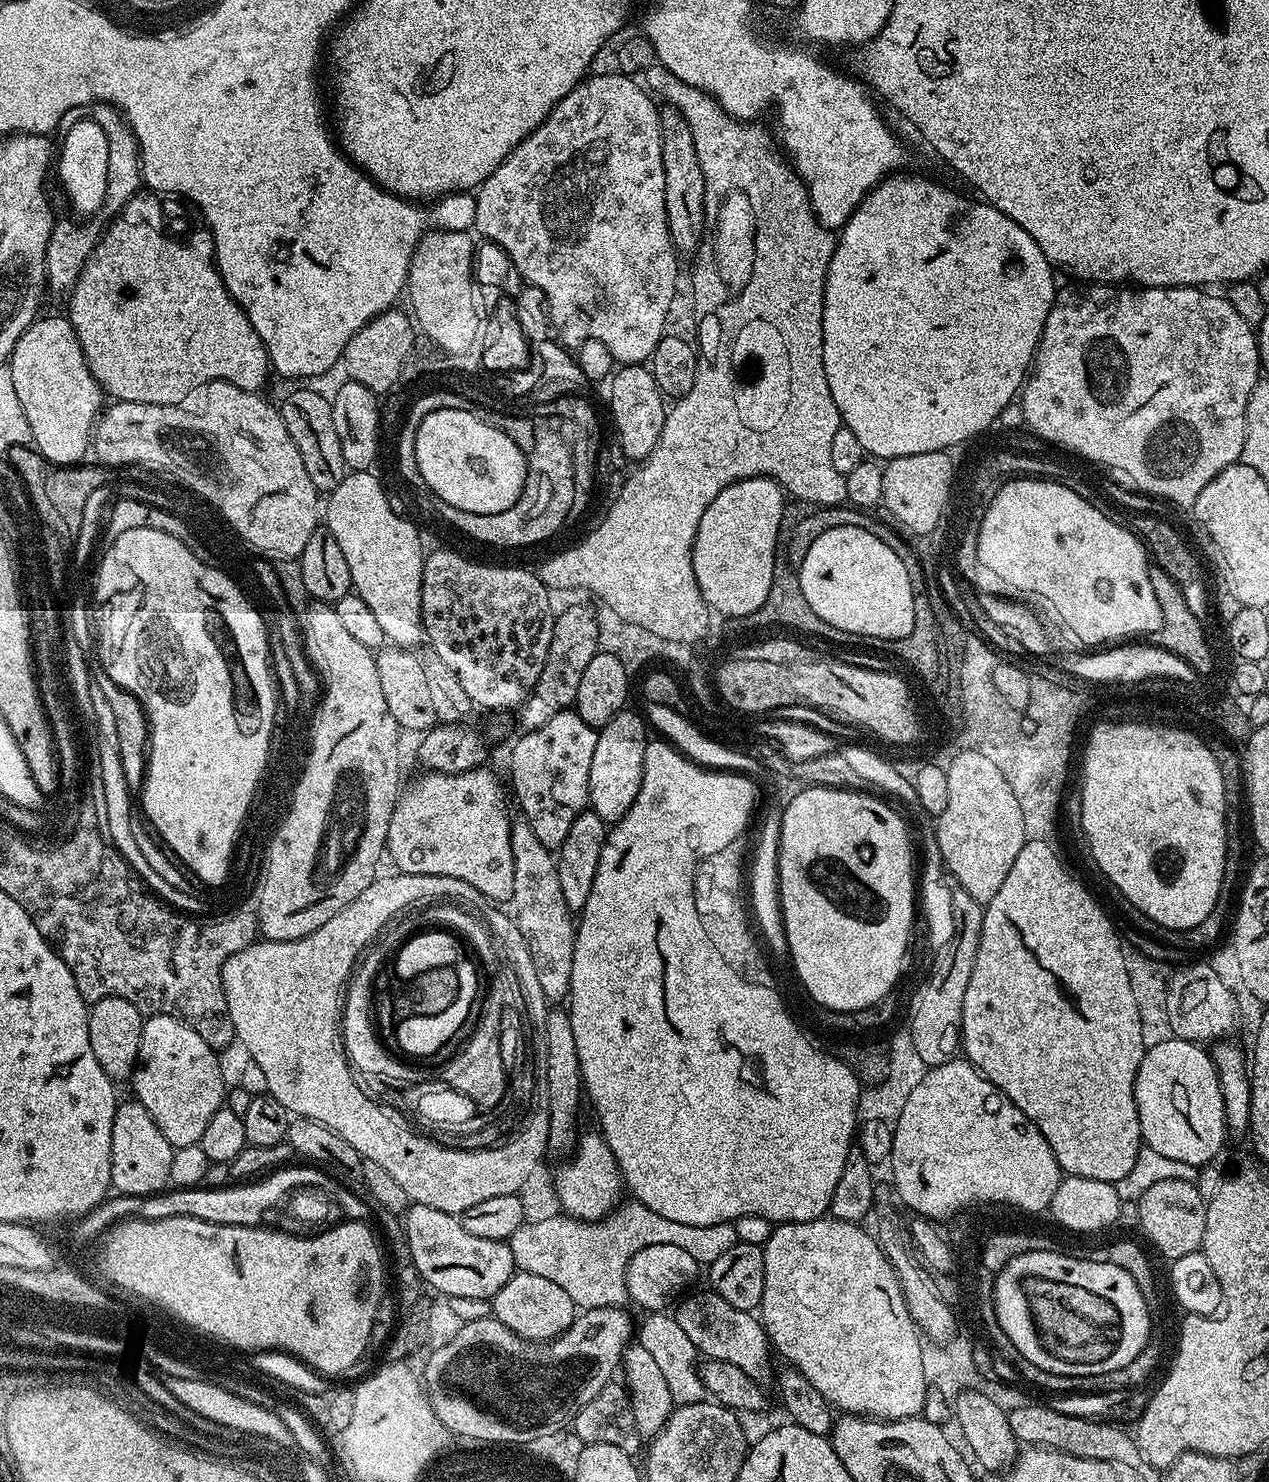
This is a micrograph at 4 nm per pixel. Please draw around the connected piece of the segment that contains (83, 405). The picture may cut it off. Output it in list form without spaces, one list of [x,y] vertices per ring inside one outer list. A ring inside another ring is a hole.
[[[67,315],[43,316],[33,320],[32,325],[18,338],[7,366],[14,378],[14,391],[18,393],[18,402],[22,402],[26,422],[30,422],[32,444],[36,451],[57,466],[76,466],[83,461],[80,459],[84,451],[89,451],[93,427],[106,404],[106,393],[94,374],[90,374],[90,366]]]

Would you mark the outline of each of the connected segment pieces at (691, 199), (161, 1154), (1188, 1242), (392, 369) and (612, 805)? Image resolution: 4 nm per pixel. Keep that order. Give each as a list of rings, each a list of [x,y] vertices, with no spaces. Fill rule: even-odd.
[[[664,106],[660,108],[660,133],[662,134],[662,170],[666,174],[666,222],[670,230],[672,245],[677,253],[695,253],[702,243],[706,232],[704,199],[706,198],[706,178],[702,178],[702,166],[698,162],[698,149],[694,146],[694,134],[690,134],[690,126],[684,115],[676,108]]]
[[[129,1098],[128,1101],[117,1103],[114,1114],[114,1134],[112,1135],[112,1145],[110,1146],[110,1174],[112,1175],[112,1188],[121,1196],[154,1196],[158,1192],[163,1192],[169,1187],[170,1178],[170,1158],[173,1154],[173,1147],[170,1142],[166,1142],[166,1134],[158,1130],[154,1118],[150,1118],[150,1110],[142,1106],[140,1101]]]
[[[1171,1178],[1157,1182],[1142,1194],[1140,1203],[1139,1231],[1165,1256],[1168,1262],[1183,1255],[1201,1251],[1206,1234],[1206,1196],[1200,1193],[1200,1184]]]
[[[393,306],[387,312],[373,316],[370,322],[366,322],[366,326],[362,326],[362,330],[358,330],[358,334],[354,334],[354,338],[350,338],[342,357],[350,380],[377,394],[388,392],[396,383],[401,383],[403,366],[408,363],[408,356],[418,339],[413,317],[407,311],[399,312],[398,309]]]
[[[625,710],[614,714],[596,733],[594,758],[590,761],[590,786],[588,803],[591,811],[598,814],[605,824],[617,824],[634,806],[638,790],[642,786],[642,762],[646,758],[646,746],[650,739],[650,728],[645,717],[638,711]]]

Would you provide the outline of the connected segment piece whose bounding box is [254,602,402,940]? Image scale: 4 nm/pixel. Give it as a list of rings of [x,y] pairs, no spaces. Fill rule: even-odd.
[[[309,603],[308,608],[302,614],[302,620],[304,620],[302,647],[307,655],[308,663],[314,669],[316,676],[319,677],[322,695],[310,716],[312,719],[310,733],[316,738],[315,755],[312,756],[311,767],[308,767],[304,781],[296,793],[295,808],[292,810],[287,823],[284,824],[283,831],[280,832],[279,836],[276,836],[274,841],[267,841],[265,848],[268,849],[263,849],[262,863],[264,862],[264,865],[259,865],[258,879],[254,885],[256,922],[259,935],[265,940],[301,940],[306,938],[306,934],[314,934],[314,930],[318,930],[318,926],[326,926],[326,922],[330,922],[330,918],[334,918],[334,914],[338,914],[338,910],[350,906],[350,902],[354,902],[354,898],[358,898],[358,894],[362,894],[362,890],[366,890],[366,886],[370,886],[370,882],[375,880],[378,875],[376,867],[380,864],[380,855],[382,857],[385,855],[390,818],[396,805],[396,798],[402,791],[402,783],[400,784],[400,736],[402,736],[402,729],[399,723],[394,720],[394,715],[390,714],[389,707],[386,706],[373,649],[362,646],[362,642],[357,642],[345,630],[342,621],[338,619],[335,607],[331,604]]]

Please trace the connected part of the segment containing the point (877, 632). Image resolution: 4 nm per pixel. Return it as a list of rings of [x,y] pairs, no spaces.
[[[838,526],[814,538],[810,550],[806,550],[806,558],[798,565],[800,594],[805,605],[814,610],[814,614],[818,614],[829,629],[876,639],[898,640],[906,638],[914,628],[914,594],[910,577],[905,566],[902,566],[902,558],[886,546],[883,535],[876,534],[871,528]]]

